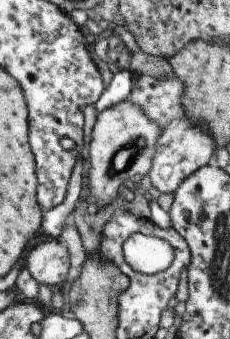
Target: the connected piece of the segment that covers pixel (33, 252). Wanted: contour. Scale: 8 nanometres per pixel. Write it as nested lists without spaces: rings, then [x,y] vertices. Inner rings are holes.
[[[60,238],[40,242],[26,253],[24,267],[37,284],[54,288],[66,279],[70,269],[67,246]]]

